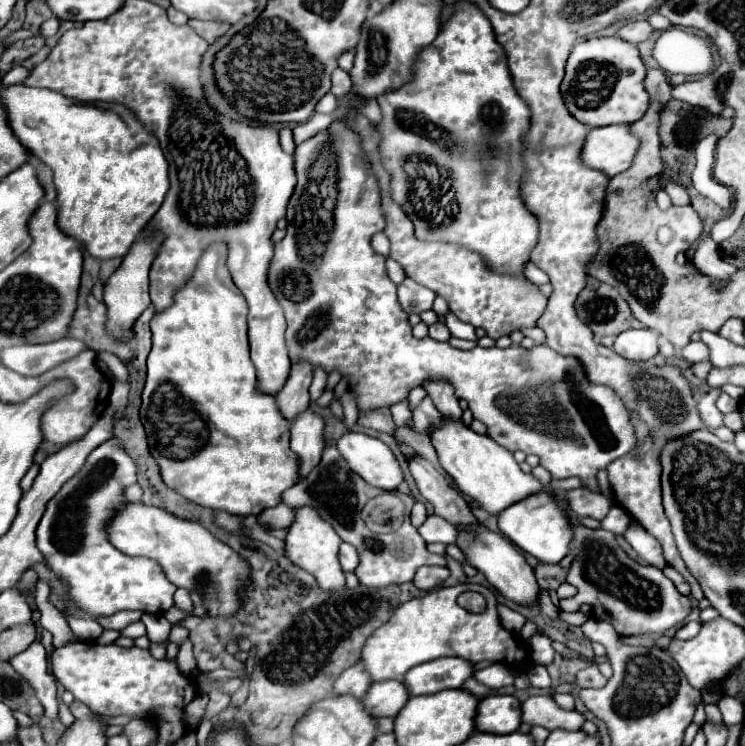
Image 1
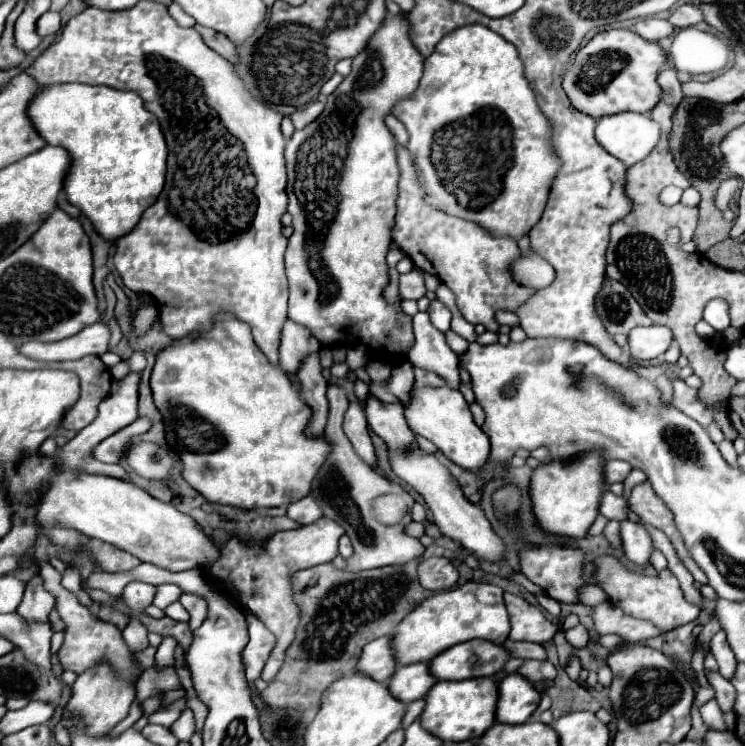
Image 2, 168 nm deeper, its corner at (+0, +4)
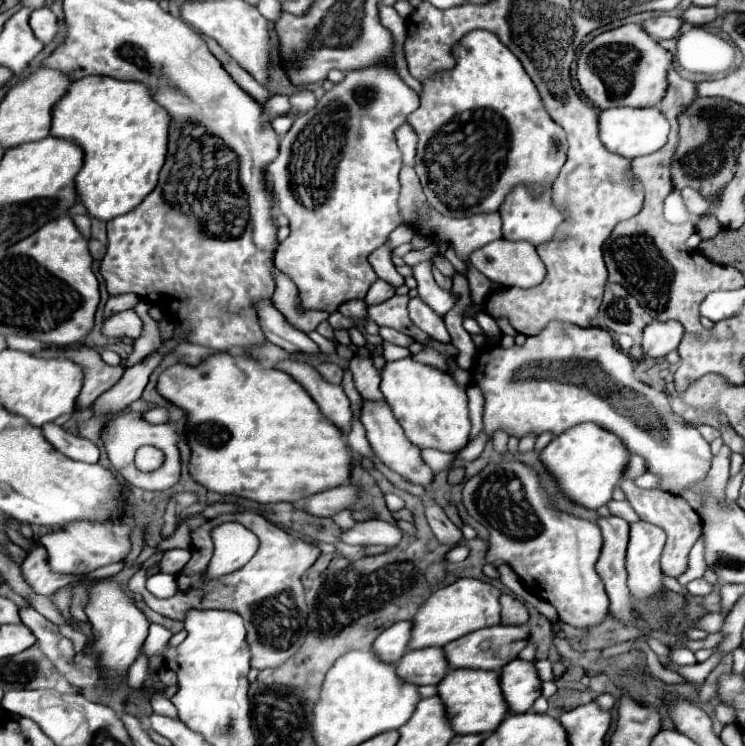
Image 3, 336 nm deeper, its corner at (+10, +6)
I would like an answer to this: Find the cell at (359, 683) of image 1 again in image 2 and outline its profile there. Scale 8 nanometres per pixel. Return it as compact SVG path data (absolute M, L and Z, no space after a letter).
M390 636L372 640L372 644L364 646L364 652L362 652L360 662L358 662L356 668L360 672L364 672L364 674L376 676L376 680L386 682L394 674L394 670L398 668L394 652L392 652L390 646L392 646L392 638Z

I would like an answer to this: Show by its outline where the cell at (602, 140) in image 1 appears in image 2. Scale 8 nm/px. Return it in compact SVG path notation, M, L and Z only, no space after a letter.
M622 112L598 120L596 140L626 166L634 166L658 144L660 124L652 122L648 114Z

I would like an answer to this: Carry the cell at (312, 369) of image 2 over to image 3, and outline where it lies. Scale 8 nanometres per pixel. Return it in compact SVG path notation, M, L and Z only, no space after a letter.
M270 300L260 302L258 316L268 342L284 348L288 354L296 354L296 352L318 354L318 346L304 332L290 328L290 324L286 324L286 320L282 320L282 316L278 316L274 308L270 308Z

